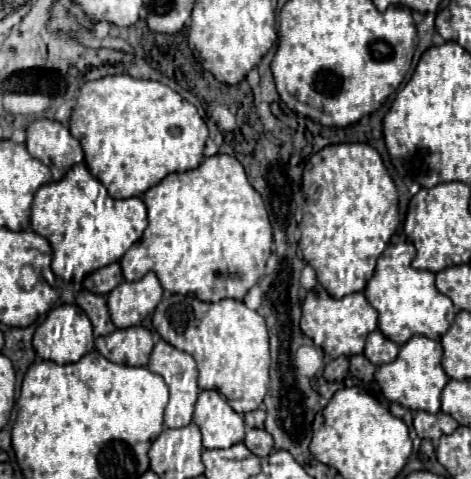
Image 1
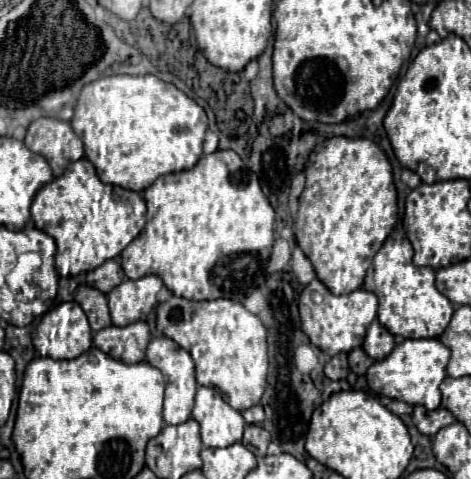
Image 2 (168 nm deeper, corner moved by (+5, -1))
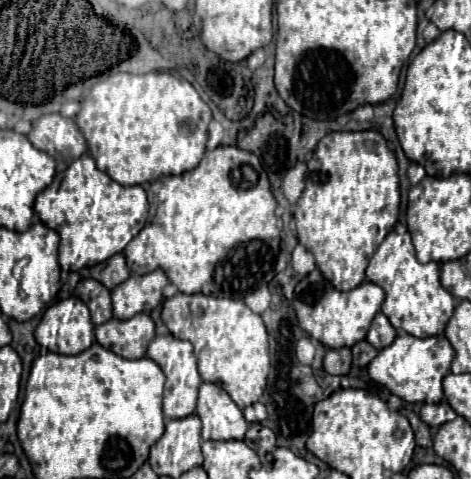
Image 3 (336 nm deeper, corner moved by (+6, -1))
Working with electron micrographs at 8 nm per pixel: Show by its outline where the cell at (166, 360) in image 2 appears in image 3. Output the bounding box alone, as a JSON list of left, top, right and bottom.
[148,334,200,418]

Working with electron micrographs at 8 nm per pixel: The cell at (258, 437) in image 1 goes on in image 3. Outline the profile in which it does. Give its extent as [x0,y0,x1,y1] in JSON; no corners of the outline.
[244,424,276,456]

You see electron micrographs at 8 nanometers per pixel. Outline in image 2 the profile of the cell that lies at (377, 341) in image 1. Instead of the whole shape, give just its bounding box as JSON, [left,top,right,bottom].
[363,320,395,360]

